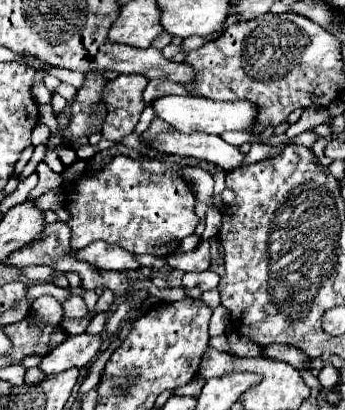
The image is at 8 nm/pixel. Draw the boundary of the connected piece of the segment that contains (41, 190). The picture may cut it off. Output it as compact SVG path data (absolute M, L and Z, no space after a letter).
M44 162L38 164L36 171L38 172L39 182L38 185L29 193L29 199L36 200L45 193L59 190L64 182L63 178L52 171Z

